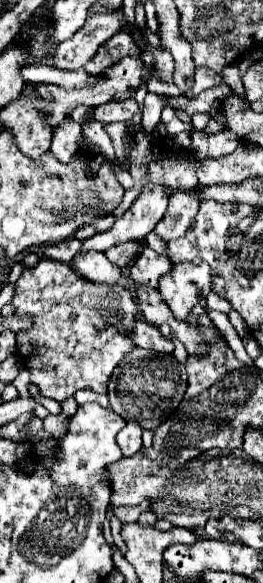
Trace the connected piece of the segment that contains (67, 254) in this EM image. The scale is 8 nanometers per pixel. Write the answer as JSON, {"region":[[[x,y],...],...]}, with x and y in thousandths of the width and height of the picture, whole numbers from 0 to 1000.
{"region":[[[285,407],[278,410],[255,410],[247,417],[209,417],[209,420],[186,420],[171,427],[171,441],[179,444],[209,444],[209,448],[240,448],[240,451],[270,451],[285,434],[300,434],[308,427],[308,413],[293,413]]]}

